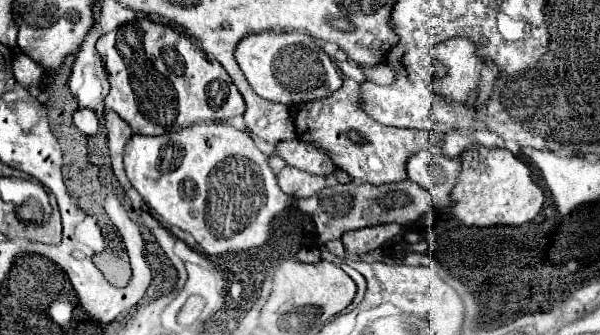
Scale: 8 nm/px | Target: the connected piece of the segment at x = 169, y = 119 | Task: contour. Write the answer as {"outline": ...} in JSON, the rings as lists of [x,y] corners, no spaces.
{"outline":[[[149,18],[127,22],[125,26],[103,34],[97,42],[97,52],[103,58],[107,80],[111,84],[111,92],[105,98],[105,106],[115,110],[129,126],[133,126],[135,134],[155,136],[167,130],[175,130],[175,124],[185,126],[199,120],[229,120],[245,112],[243,96],[231,82],[225,68],[215,60],[209,60],[207,54],[195,48],[189,38],[181,36],[179,32],[173,32],[165,24],[153,22]]]}

